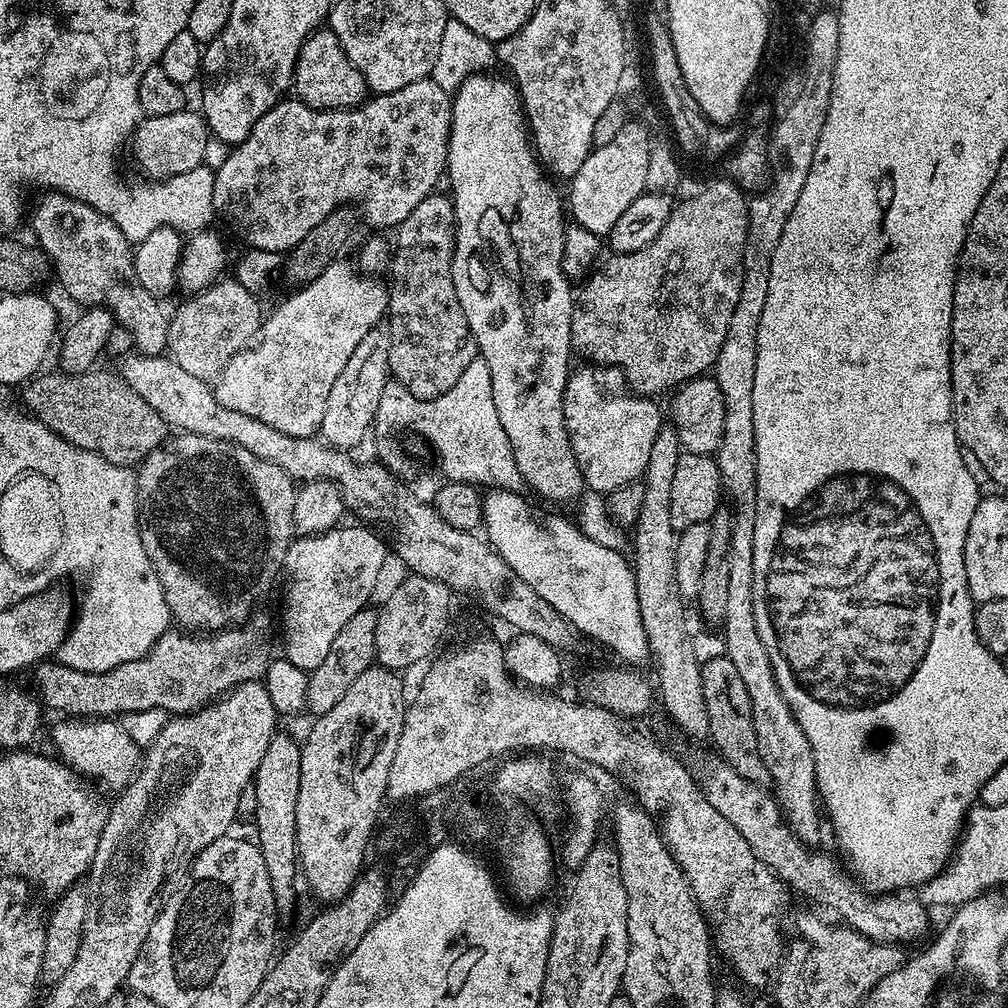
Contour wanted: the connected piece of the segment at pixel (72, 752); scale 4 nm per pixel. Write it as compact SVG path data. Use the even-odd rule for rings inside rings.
M64 718L62 720L64 721L61 724L56 724L52 728L52 740L60 751L59 759L73 772L85 778L91 778L97 785L105 784L108 788L122 790L135 776L142 759L142 748L136 745L135 738L122 725L115 724L117 721L112 718Z

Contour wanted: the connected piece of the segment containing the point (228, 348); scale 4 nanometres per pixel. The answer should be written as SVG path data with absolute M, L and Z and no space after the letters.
M221 278L208 288L189 295L187 299L189 300L176 313L171 313L168 321L167 351L172 359L178 362L178 366L182 366L182 370L194 374L194 378L212 382L219 377L221 370L230 362L234 353L249 347L257 339L262 328L262 312L260 316L260 304L256 301L259 299L257 293L246 290L246 286L242 286L235 278L229 280Z

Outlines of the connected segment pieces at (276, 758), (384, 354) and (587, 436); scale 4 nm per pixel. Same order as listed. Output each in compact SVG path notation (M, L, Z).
M284 730L277 731L270 738L270 746L266 746L266 754L262 762L258 762L258 770L254 777L254 792L256 788L256 836L255 843L259 845L262 857L265 858L269 871L270 886L276 899L276 911L281 917L288 916L296 904L296 880L298 876L298 857L296 855L296 811L298 810L298 778L300 777L301 745L292 736L287 736Z
M387 323L374 325L366 338L358 342L354 354L350 354L350 359L346 361L342 374L338 374L334 386L330 386L330 398L326 398L326 410L322 413L318 436L331 448L353 450L363 442L367 432L373 431L382 390L390 383L388 363L391 341L392 335Z
M588 367L592 368L575 369L569 375L564 391L564 421L585 485L593 492L607 494L643 477L662 420L655 399L643 394L615 396L620 384L622 388L617 369Z

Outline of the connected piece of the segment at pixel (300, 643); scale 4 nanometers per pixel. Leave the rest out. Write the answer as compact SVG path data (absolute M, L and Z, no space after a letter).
M337 526L329 532L319 532L317 536L300 536L293 539L284 559L283 575L288 575L284 584L284 650L283 655L294 666L300 667L311 674L326 658L334 638L338 638L338 630L358 614L369 603L372 591L384 572L384 559L390 552L384 549L384 544L371 532L371 527L344 528Z

